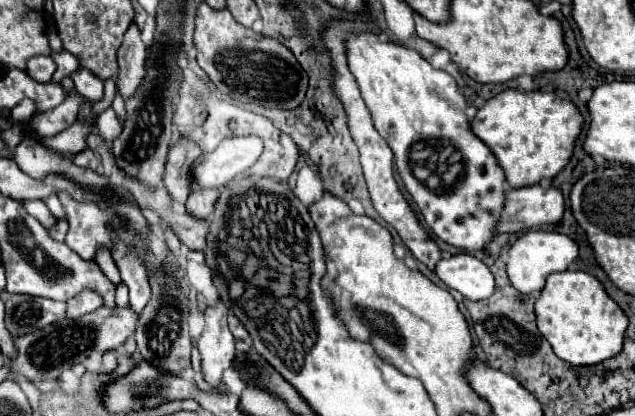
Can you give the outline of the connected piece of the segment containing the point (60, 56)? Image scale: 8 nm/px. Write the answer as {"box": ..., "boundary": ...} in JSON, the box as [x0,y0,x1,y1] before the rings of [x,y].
{"box":[51,51,81,81],"boundary":[[[63,51],[63,53],[51,53],[51,57],[55,59],[55,63],[57,63],[57,71],[55,71],[55,75],[53,75],[53,81],[61,81],[63,77],[67,77],[67,75],[71,75],[73,71],[77,71],[81,65],[79,65],[79,59],[75,57],[75,55],[71,55],[71,53],[67,53],[67,51]]]}

